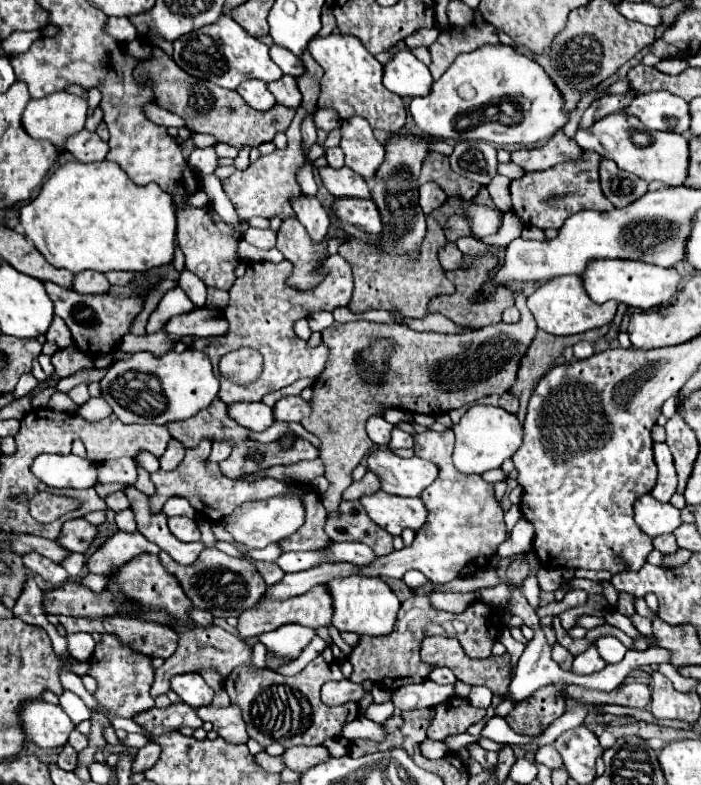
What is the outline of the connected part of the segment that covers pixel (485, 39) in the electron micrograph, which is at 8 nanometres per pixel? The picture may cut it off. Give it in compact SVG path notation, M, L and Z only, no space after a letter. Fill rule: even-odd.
M483 23L481 27L469 25L463 29L455 29L455 27L443 29L439 39L429 47L431 75L435 79L439 79L445 73L445 69L455 61L457 55L461 55L465 51L473 51L485 43L499 43L493 25Z

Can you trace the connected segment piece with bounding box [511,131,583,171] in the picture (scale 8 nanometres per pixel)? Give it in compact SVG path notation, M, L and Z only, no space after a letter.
M563 131L555 133L545 145L535 147L535 149L519 149L511 153L511 161L525 171L539 171L539 169L549 169L557 163L563 161L577 161L583 157L583 149L567 137Z

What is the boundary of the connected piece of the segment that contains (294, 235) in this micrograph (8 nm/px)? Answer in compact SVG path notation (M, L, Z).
M285 219L277 233L277 249L295 265L293 277L307 279L317 267L319 257L325 255L327 239L323 241L323 245L315 245L297 219Z

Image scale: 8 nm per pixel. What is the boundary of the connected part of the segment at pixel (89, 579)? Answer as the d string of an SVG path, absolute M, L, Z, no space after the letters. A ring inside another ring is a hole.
M89 573L79 583L85 585L85 587L89 587L93 593L101 593L105 589L107 581L109 581L109 575L93 575L93 573Z

